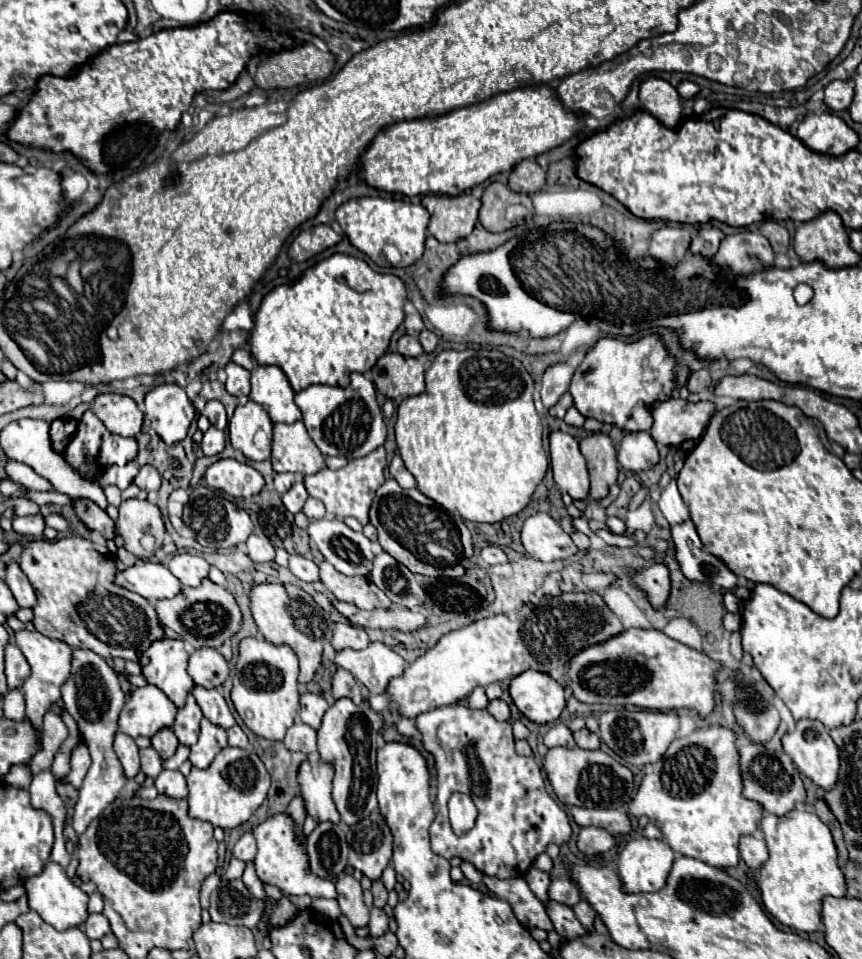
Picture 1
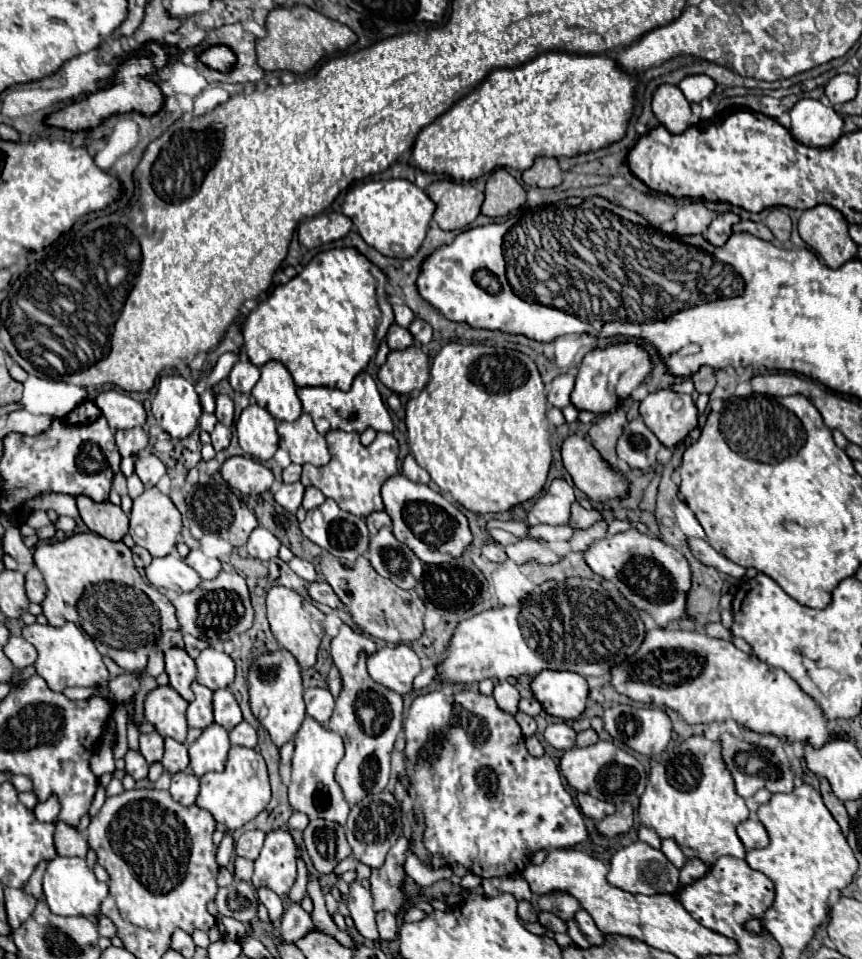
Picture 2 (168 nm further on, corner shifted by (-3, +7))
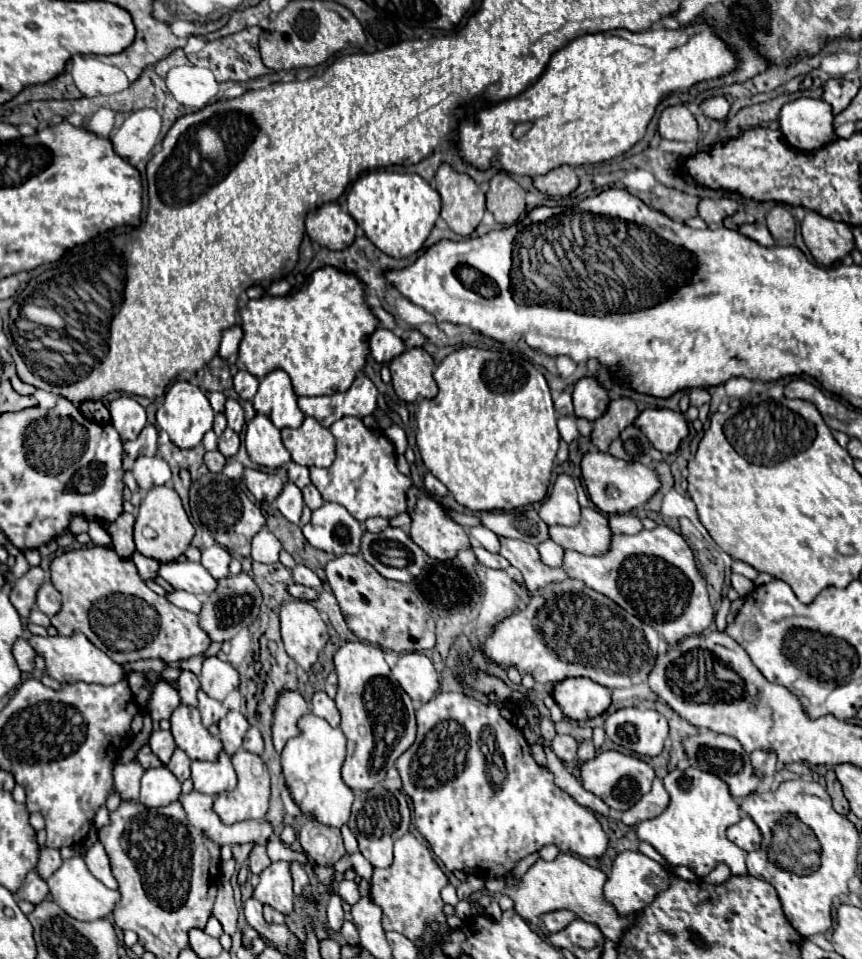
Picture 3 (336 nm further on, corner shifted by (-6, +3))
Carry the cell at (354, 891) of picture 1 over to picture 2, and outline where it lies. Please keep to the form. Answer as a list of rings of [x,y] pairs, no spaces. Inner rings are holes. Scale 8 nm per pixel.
[[[360,881],[350,885],[350,893],[348,893],[348,911],[350,917],[354,919],[354,925],[358,929],[358,933],[368,939],[368,941],[378,941],[378,929],[376,929],[376,921],[374,921],[374,909],[372,909],[372,895],[368,889],[364,889],[360,885]]]

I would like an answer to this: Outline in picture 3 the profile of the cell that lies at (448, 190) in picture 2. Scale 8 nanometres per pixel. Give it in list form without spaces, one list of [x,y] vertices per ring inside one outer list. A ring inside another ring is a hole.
[[[447,165],[437,169],[435,189],[441,195],[441,217],[447,221],[449,229],[457,235],[469,237],[483,219],[485,193],[469,175],[455,173]]]

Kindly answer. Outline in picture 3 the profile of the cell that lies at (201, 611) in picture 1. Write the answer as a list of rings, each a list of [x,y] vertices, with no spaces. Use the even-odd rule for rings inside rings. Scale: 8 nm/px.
[[[247,573],[229,575],[225,579],[219,579],[215,591],[211,591],[203,601],[203,607],[199,613],[199,625],[209,635],[211,641],[225,643],[225,641],[231,641],[243,627],[249,627],[257,619],[259,605],[261,605],[261,591],[257,583],[251,579],[251,575]]]

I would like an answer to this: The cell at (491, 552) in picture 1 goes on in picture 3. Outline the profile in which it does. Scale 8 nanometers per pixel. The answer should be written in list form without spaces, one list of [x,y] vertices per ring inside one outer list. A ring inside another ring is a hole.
[[[483,547],[473,549],[473,553],[475,553],[477,561],[479,561],[481,565],[485,565],[485,567],[491,567],[491,569],[507,569],[507,567],[509,567],[509,561],[507,561],[505,557],[501,557],[499,553],[489,553],[489,551],[483,549]]]

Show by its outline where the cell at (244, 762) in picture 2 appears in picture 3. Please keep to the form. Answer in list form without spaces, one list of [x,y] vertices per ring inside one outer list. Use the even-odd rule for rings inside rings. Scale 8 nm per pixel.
[[[239,749],[232,756],[232,763],[237,775],[237,787],[233,791],[225,791],[225,793],[217,793],[213,799],[213,811],[219,815],[223,825],[233,825],[233,823],[241,823],[241,821],[249,821],[249,819],[263,819],[267,809],[269,809],[269,797],[271,797],[271,789],[269,789],[269,771],[263,763],[261,757]]]

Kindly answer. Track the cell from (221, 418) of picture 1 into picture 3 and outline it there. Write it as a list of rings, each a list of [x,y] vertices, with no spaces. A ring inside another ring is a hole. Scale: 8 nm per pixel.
[[[227,399],[227,403],[225,403],[225,417],[227,417],[227,425],[235,433],[239,433],[245,421],[243,421],[243,409],[241,409],[241,405],[235,399]]]

